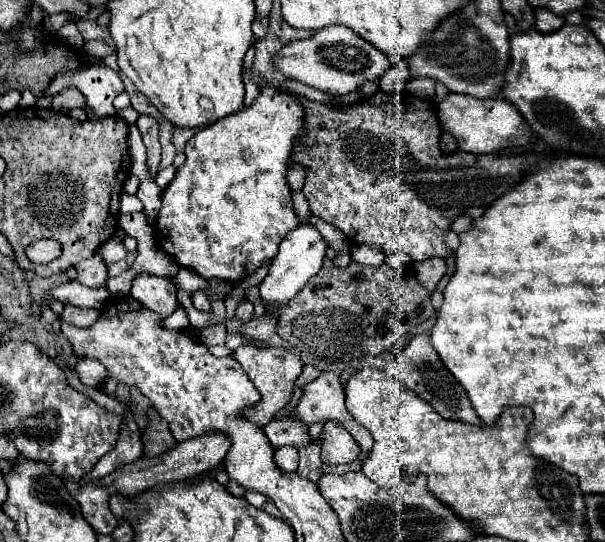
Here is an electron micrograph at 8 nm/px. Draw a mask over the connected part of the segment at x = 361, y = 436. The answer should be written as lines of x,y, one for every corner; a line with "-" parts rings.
328,371
316,377
312,383
308,383
296,407
296,415
308,425
316,421
330,421
330,419
338,421
360,443
362,455
372,449
374,441
370,433
358,421
354,421
344,407
344,389
340,381
340,373

